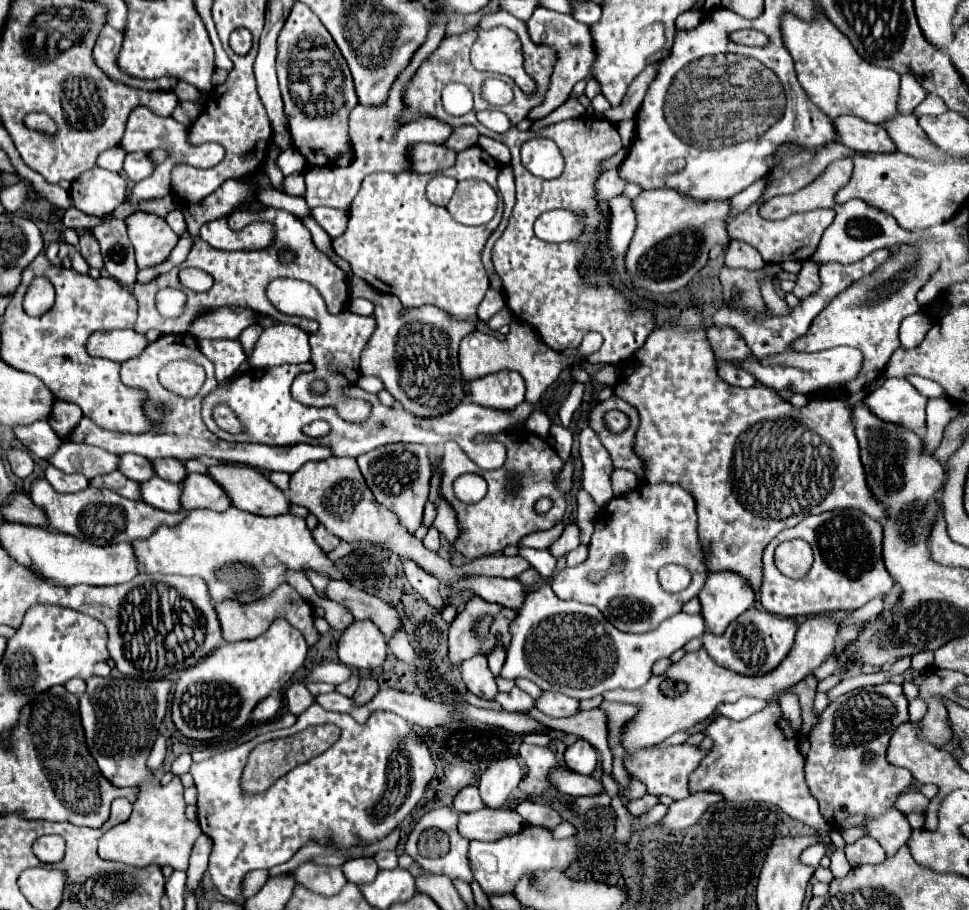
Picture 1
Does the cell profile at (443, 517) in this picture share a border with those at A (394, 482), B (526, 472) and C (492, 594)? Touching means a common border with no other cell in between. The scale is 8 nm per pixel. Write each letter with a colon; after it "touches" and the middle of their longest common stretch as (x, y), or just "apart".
A: touches (430, 477)
B: touches (447, 500)
C: apart

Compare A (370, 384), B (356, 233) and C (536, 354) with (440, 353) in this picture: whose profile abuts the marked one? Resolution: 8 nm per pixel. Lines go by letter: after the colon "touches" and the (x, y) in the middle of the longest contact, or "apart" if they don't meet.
A: touches (377, 377)
B: touches (430, 304)
C: touches (458, 357)

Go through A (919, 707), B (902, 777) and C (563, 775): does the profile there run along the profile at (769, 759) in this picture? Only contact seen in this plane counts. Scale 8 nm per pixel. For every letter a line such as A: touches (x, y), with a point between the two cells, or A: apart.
A: apart
B: touches (813, 796)
C: apart

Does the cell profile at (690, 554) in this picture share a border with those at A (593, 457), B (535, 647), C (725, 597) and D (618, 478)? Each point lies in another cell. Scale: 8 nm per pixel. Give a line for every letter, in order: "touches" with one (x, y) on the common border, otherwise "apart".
A: touches (607, 502)
B: touches (604, 615)
C: touches (704, 584)
D: touches (628, 491)

